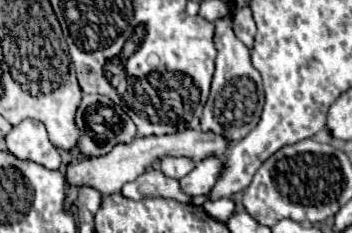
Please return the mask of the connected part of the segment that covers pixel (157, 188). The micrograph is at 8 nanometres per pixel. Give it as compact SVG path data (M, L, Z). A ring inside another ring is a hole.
M149 170L143 176L139 176L135 182L123 186L123 196L139 200L139 198L147 198L147 196L163 196L163 198L173 198L177 202L183 204L191 204L191 196L187 196L179 182L173 178L163 176L159 170Z

